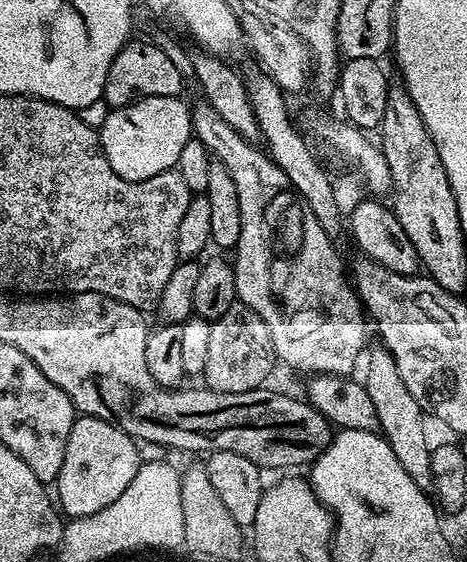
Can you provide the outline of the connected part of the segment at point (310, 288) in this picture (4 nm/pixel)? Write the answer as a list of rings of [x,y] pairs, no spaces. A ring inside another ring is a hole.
[[[232,128],[230,131],[222,131],[222,135],[214,135],[214,143],[210,143],[206,150],[224,165],[224,169],[228,169],[238,190],[240,241],[232,258],[238,290],[237,302],[262,318],[268,327],[274,354],[281,362],[283,359],[288,366],[298,371],[349,376],[353,372],[350,370],[357,363],[359,366],[363,354],[362,342],[366,339],[367,320],[347,272],[346,275],[342,272],[342,261],[334,248],[335,240],[320,227],[316,217],[299,198],[298,192],[291,187],[288,177],[269,154],[264,153],[261,146],[252,145]]]

